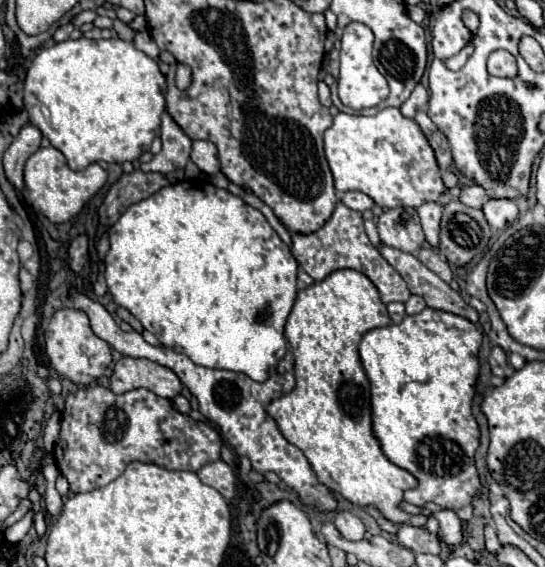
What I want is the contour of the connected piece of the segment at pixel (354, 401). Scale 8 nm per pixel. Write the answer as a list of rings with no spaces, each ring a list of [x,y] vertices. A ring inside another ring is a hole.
[[[340,269],[330,273],[326,279],[306,287],[298,293],[292,313],[286,321],[286,341],[294,355],[294,375],[296,387],[288,395],[274,399],[268,405],[268,415],[276,421],[280,433],[308,457],[316,477],[330,487],[334,493],[340,493],[344,499],[352,501],[358,507],[376,507],[384,519],[392,523],[410,523],[414,527],[422,527],[428,521],[428,515],[406,515],[400,507],[404,501],[404,491],[414,489],[418,485],[412,473],[394,465],[380,449],[380,441],[372,431],[372,413],[370,413],[370,385],[360,363],[358,343],[362,335],[376,327],[390,325],[390,317],[386,305],[382,303],[378,289],[374,283],[360,271]]]

